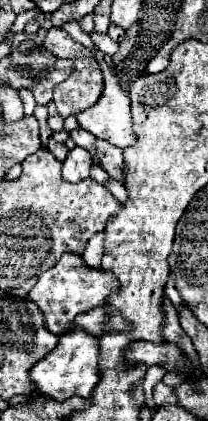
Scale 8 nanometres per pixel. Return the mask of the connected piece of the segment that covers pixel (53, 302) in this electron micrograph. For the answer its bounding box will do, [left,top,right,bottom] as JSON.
[27,254,119,336]

